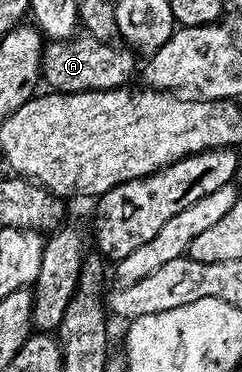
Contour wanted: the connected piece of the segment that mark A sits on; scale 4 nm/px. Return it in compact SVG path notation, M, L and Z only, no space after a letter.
M77 33L71 39L58 39L45 46L44 55L40 58L40 73L43 82L49 83L52 86L49 88L56 93L73 95L79 91L115 91L128 85L135 71L137 74L136 58L138 58L137 52L127 45L99 39L87 33Z

